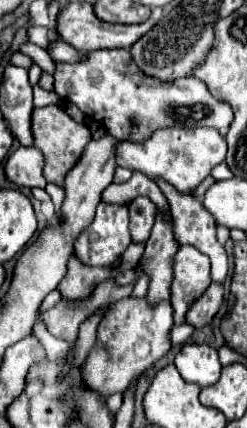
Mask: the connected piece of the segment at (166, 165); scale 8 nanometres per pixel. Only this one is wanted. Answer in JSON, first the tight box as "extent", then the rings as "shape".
{"extent":[116,128,226,194],"shape":[[[162,128],[144,142],[122,142],[116,146],[116,162],[122,168],[138,170],[150,180],[162,178],[180,194],[192,194],[210,176],[212,168],[224,162],[226,140],[212,128]]]}

